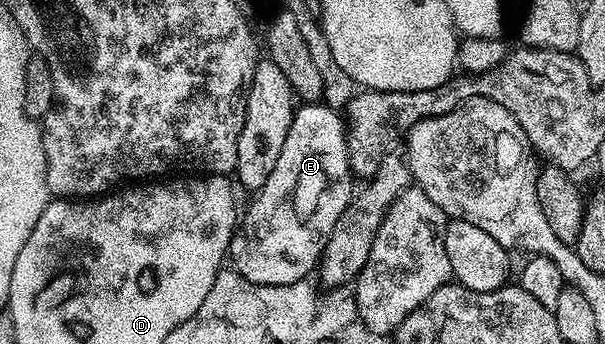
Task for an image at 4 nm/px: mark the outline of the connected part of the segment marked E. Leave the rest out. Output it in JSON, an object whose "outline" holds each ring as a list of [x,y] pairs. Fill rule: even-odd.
{"outline":[[[302,103],[295,108],[294,118],[288,128],[287,139],[284,140],[284,147],[280,152],[276,167],[273,168],[271,175],[268,176],[267,182],[264,183],[261,190],[253,194],[254,202],[247,209],[244,209],[240,217],[240,224],[235,228],[234,237],[230,241],[228,261],[229,264],[234,264],[231,265],[233,272],[239,273],[244,280],[251,281],[257,285],[291,285],[297,281],[307,280],[317,270],[318,263],[322,259],[322,252],[326,246],[326,236],[332,231],[332,227],[336,227],[336,219],[340,219],[340,215],[344,215],[350,198],[356,192],[355,178],[350,172],[350,160],[346,154],[346,134],[346,127],[339,110],[329,109],[325,103]]]}

